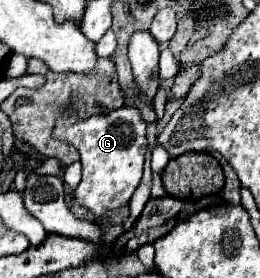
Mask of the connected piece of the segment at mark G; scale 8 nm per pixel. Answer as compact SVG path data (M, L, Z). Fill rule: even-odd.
M122 106L104 114L94 114L79 120L74 114L60 110L56 116L53 136L70 142L80 152L82 180L74 190L74 200L88 208L96 218L108 212L126 210L130 198L142 178L144 150L146 150L146 122L134 106ZM62 115L62 116L61 116Z

